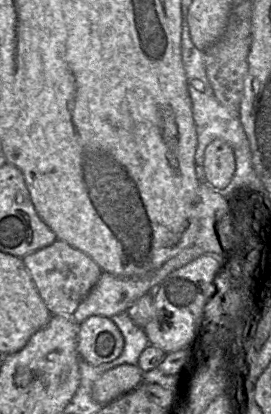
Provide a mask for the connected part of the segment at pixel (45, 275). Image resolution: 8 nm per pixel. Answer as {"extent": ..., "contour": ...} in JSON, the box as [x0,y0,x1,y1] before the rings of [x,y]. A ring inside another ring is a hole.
{"extent":[22,239,103,316],"contour":[[[60,239],[22,259],[52,315],[73,316],[103,273],[91,257]]]}

